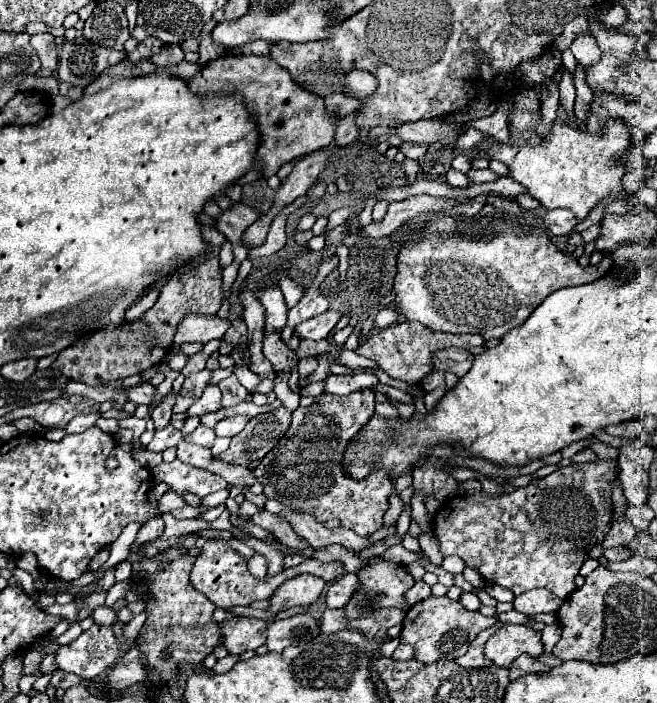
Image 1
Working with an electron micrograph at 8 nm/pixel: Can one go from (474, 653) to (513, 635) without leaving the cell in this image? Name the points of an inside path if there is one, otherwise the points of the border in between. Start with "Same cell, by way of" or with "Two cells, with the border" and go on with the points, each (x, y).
Two cells, with the border (491, 665), (491, 662), (488, 659), (485, 659), (483, 653), (484, 646), (486, 645), (486, 642), (500, 628), (503, 628), (505, 626), (505, 624)

